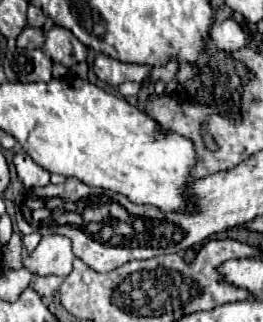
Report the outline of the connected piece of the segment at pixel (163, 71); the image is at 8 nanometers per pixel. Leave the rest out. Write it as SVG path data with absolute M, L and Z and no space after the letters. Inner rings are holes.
M171 58L167 64L163 64L163 66L155 66L155 68L151 70L149 80L153 80L153 82L157 82L157 80L171 82L171 80L177 76L177 70L179 70L179 62L177 62L177 58Z

